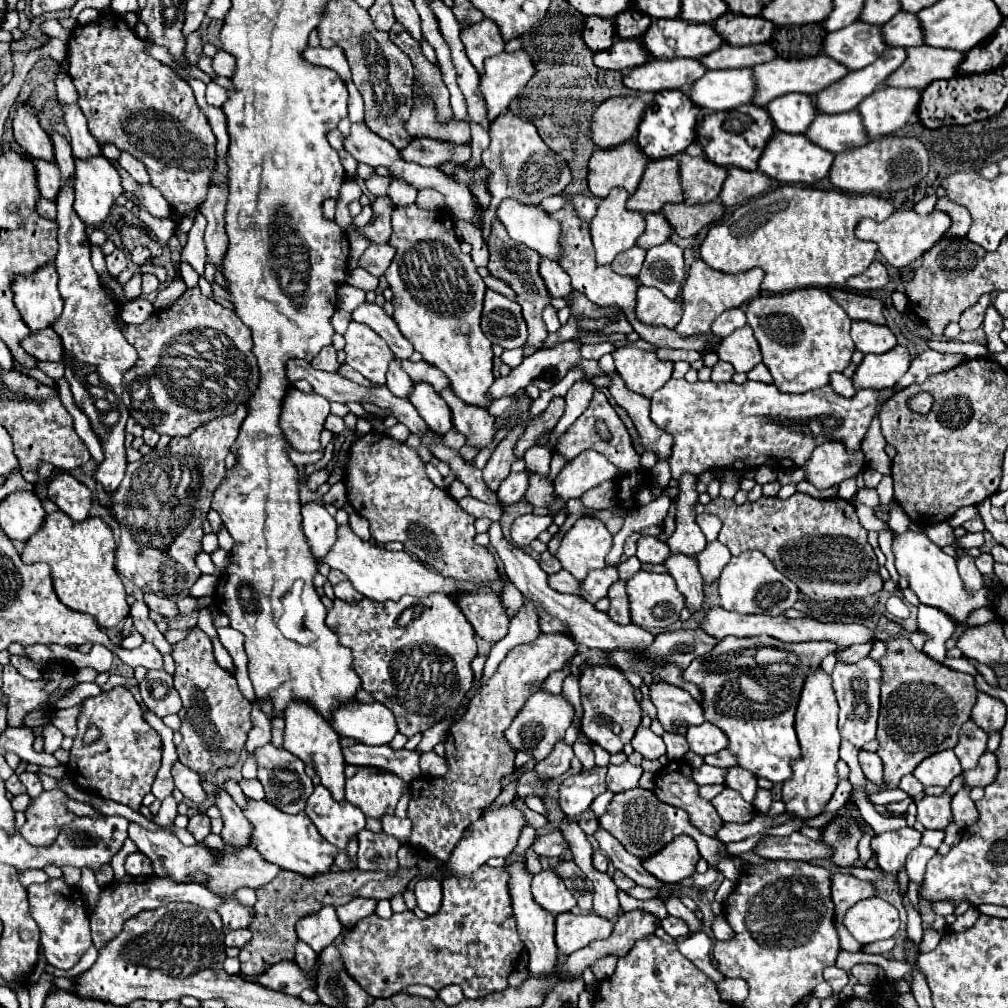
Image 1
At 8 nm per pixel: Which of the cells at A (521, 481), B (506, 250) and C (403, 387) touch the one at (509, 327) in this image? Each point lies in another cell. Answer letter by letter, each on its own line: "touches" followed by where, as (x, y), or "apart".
A: apart
B: touches (523, 318)
C: apart

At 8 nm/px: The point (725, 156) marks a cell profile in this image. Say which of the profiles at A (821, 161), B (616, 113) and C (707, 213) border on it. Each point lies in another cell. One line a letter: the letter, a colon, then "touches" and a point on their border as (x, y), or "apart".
A: touches (764, 148)
B: apart
C: apart

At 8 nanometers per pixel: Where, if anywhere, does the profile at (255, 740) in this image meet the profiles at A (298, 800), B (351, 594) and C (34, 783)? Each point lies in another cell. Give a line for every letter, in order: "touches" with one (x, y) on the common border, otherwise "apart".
A: touches (261, 746)
B: apart
C: apart

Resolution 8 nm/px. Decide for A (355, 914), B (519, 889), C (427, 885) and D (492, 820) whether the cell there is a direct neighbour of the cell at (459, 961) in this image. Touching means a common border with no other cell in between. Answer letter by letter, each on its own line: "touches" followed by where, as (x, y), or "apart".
A: touches (361, 920)
B: touches (512, 907)
C: touches (441, 900)
D: touches (467, 873)

